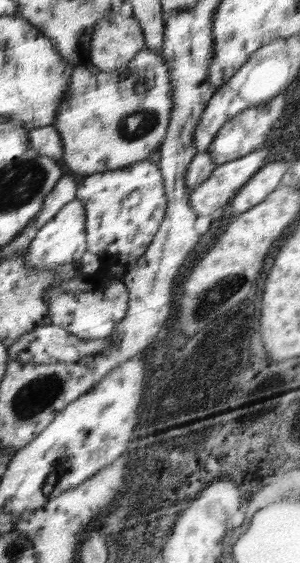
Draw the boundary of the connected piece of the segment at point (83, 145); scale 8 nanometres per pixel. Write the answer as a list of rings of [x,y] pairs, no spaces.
[[[142,49],[142,54],[138,54],[134,62],[130,61],[130,69],[127,71],[128,78],[122,78],[118,82],[106,82],[104,88],[96,88],[90,92],[84,90],[82,94],[72,92],[71,82],[66,94],[66,102],[62,104],[52,125],[58,130],[64,143],[65,155],[60,163],[68,166],[75,175],[102,173],[146,161],[150,154],[160,148],[165,141],[173,102],[172,86],[168,78],[169,68],[161,51]]]

